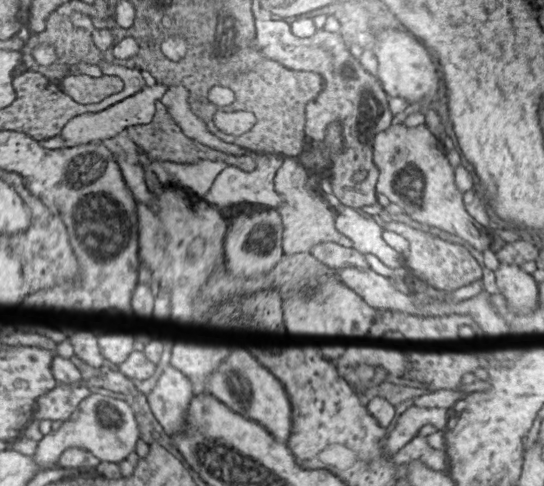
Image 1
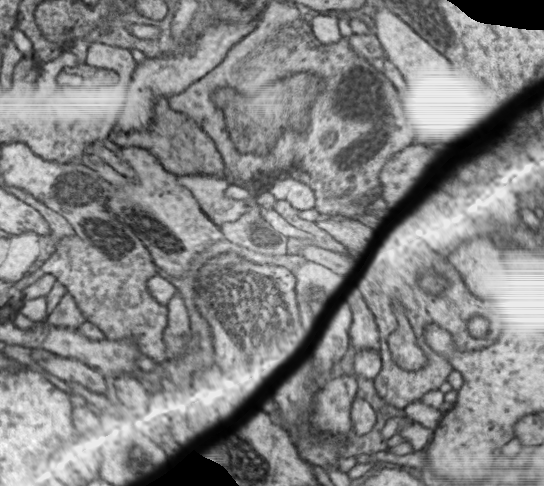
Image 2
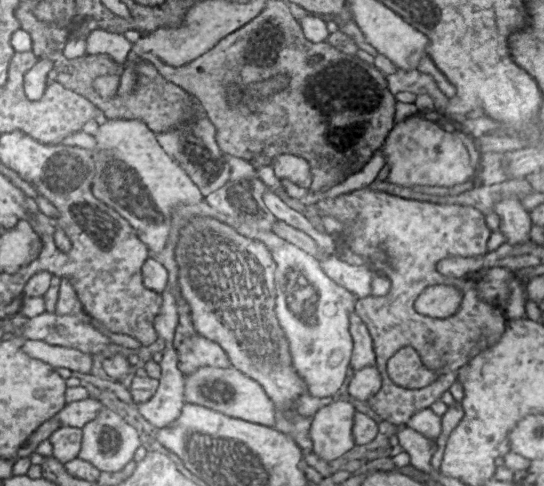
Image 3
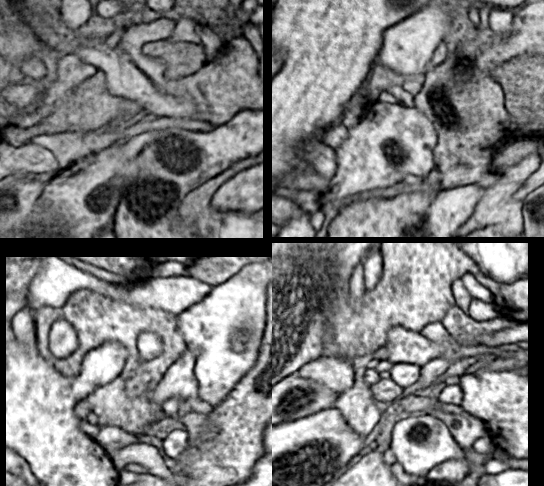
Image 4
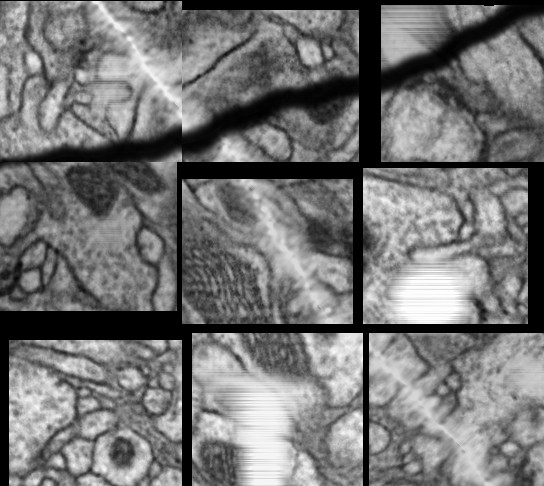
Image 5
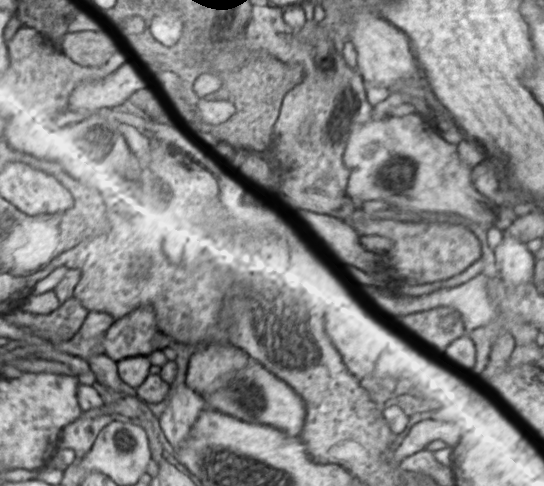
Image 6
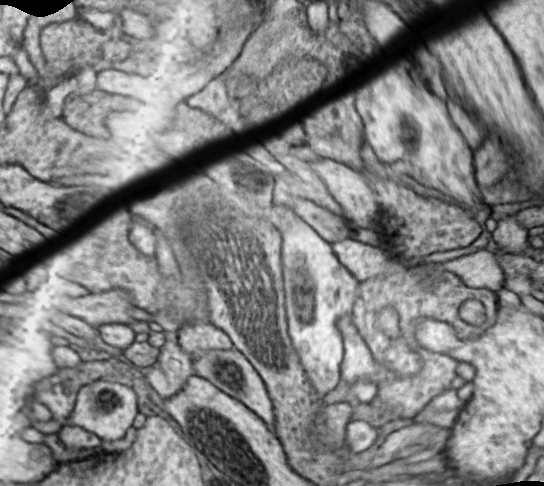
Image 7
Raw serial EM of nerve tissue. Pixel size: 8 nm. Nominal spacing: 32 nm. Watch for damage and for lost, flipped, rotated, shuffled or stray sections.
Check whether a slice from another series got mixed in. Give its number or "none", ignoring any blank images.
none

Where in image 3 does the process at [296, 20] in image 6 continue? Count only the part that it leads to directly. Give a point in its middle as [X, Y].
[315, 27]

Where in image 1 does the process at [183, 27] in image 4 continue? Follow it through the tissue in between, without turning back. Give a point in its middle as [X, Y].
[82, 69]

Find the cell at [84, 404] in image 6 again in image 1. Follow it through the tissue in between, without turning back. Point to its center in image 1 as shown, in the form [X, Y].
[64, 372]

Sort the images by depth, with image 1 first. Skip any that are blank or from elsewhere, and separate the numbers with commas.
1, 6, 4, 7, 2, 5, 3

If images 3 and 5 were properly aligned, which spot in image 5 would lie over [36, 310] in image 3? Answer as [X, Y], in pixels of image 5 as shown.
[33, 285]

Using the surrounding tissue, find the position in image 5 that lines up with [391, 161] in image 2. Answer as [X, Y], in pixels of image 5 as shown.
[385, 108]

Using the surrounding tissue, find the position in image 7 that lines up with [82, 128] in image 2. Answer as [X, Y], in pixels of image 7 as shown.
[85, 152]

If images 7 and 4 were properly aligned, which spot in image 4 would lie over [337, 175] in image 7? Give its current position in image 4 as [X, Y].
[465, 197]

